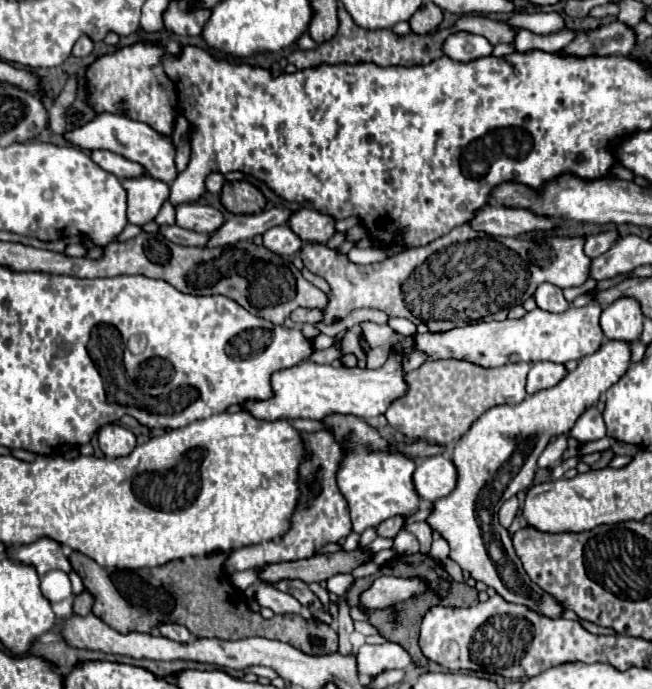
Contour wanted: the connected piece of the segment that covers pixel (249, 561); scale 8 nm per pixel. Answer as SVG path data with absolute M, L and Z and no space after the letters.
M316 432L316 434L304 434L304 442L312 454L310 460L302 462L300 466L300 502L298 508L292 516L292 526L290 530L272 542L266 544L256 544L248 548L234 550L224 564L224 572L230 576L234 572L258 568L262 564L278 564L278 562L294 562L302 558L310 558L316 550L330 542L338 542L340 538L346 538L352 532L350 524L350 514L348 514L348 504L344 496L340 494L336 486L336 470L342 460L342 444L334 440L330 432Z

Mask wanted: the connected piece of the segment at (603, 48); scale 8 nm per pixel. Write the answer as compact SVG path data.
M610 22L590 34L578 34L566 48L562 48L560 56L616 56L628 54L636 48L634 32L622 22Z

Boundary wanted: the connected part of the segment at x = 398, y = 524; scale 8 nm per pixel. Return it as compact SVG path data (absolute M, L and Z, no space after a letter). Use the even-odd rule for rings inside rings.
M394 516L386 522L382 522L378 526L378 536L384 536L384 538L394 538L402 528L404 528L404 522L406 522L406 516Z

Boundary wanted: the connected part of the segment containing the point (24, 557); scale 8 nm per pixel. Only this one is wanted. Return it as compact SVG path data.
M38 538L32 544L8 546L6 554L8 558L18 560L22 564L32 564L40 576L44 576L50 570L62 570L66 574L72 570L68 558L62 552L62 546L50 538Z

